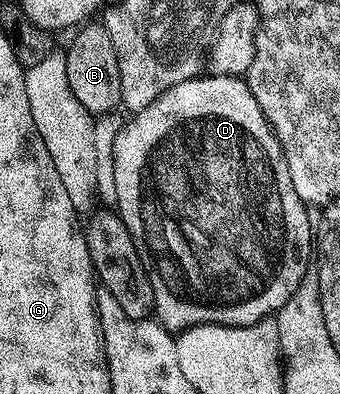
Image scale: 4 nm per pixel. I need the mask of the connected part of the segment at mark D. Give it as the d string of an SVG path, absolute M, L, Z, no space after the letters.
M202 74L195 80L187 82L179 82L175 86L171 86L159 98L155 98L155 102L151 102L151 106L147 106L143 110L132 113L122 123L121 128L117 132L117 137L113 143L113 165L115 166L115 198L117 203L115 211L120 216L121 221L127 226L127 230L131 230L131 238L135 242L135 246L139 250L139 258L149 270L149 281L151 282L151 290L153 291L153 307L155 309L155 319L163 328L168 328L170 333L177 334L186 328L193 328L197 324L231 324L233 326L247 326L254 324L260 320L272 317L280 312L283 305L291 298L291 294L295 294L295 290L303 282L305 273L310 271L311 257L315 252L315 224L311 219L309 221L310 209L301 201L299 194L295 194L295 186L291 186L291 174L287 170L287 162L285 155L281 149L279 138L273 132L273 127L267 122L267 118L263 114L263 110L259 106L259 102L255 102L255 98L251 94L248 83L244 79L235 76L218 76L216 74Z

